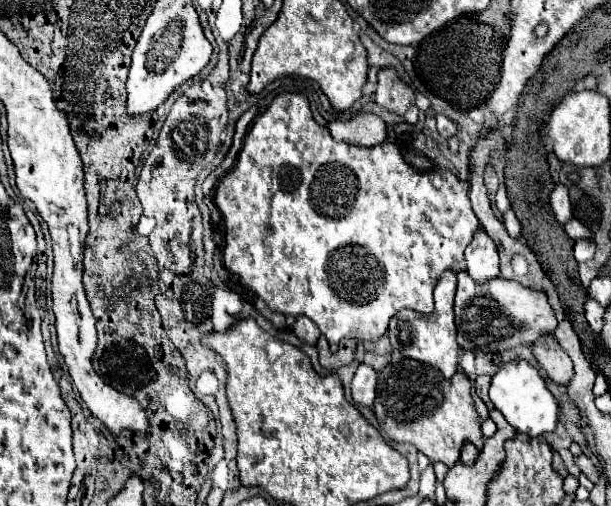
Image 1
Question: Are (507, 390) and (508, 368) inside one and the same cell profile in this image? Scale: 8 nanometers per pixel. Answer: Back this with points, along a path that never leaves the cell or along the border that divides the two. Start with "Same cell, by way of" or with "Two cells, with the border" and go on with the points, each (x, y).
Same cell, by way of (511, 379)

